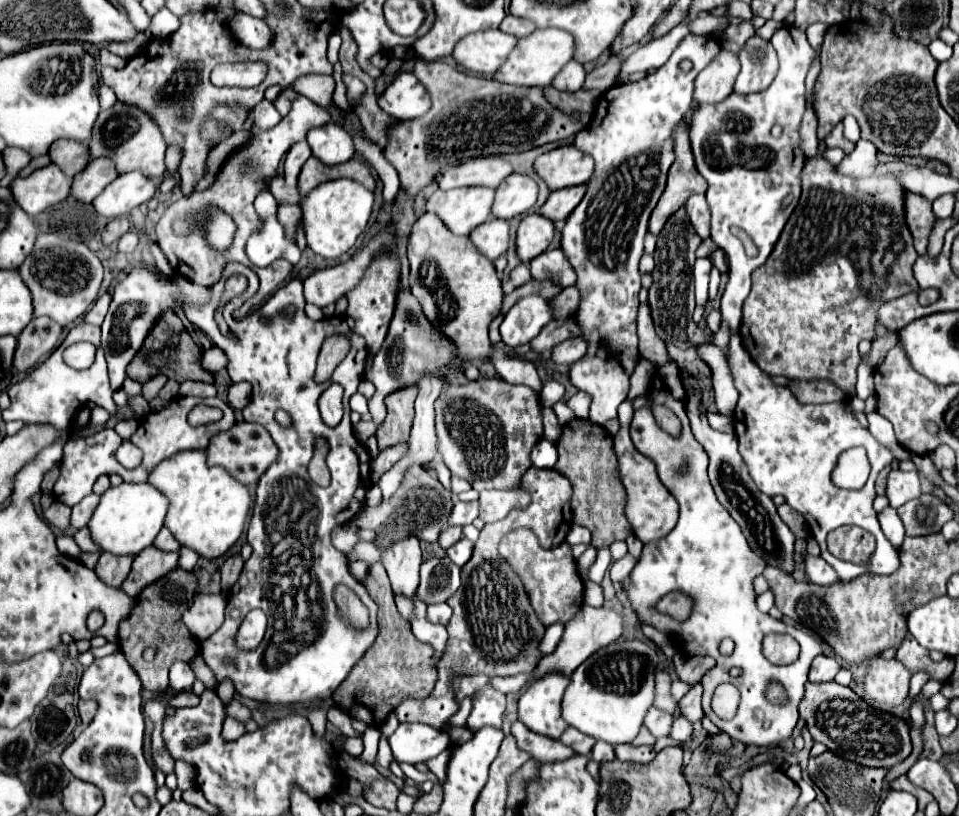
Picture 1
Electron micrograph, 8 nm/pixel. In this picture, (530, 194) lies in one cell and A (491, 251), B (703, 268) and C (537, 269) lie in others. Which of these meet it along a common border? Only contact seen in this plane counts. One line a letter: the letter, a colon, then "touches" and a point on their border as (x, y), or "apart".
A: touches (501, 218)
B: apart
C: apart

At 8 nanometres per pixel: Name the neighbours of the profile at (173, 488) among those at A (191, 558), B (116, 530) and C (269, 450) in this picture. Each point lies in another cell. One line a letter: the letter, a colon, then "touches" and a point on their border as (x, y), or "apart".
A: touches (193, 550)
B: touches (162, 494)
C: touches (226, 470)

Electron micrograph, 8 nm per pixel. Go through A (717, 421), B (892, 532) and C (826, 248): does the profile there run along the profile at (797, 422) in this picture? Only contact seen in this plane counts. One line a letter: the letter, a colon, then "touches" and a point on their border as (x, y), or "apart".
A: touches (733, 424)
B: touches (884, 533)
C: touches (750, 356)

